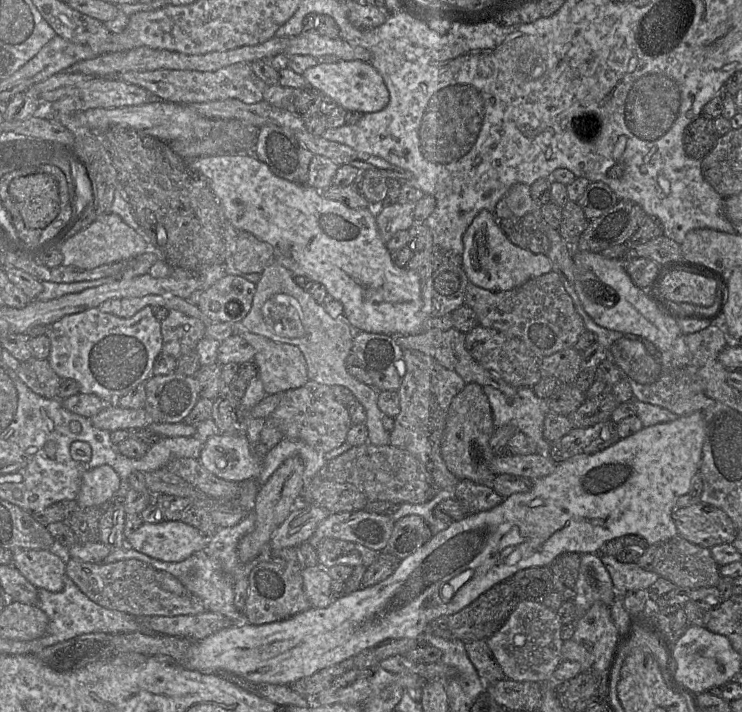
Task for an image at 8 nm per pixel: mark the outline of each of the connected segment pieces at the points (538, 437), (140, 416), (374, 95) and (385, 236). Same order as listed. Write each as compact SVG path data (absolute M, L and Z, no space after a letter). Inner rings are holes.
M492 386L482 387L491 405L495 427L514 426L536 444L536 453L549 455L552 443L543 435L544 420L550 413L548 400L538 397L530 387L518 388L512 399Z
M117 405L101 410L90 419L94 427L110 432L121 429L144 428L154 423L153 418L143 407L129 409Z
M340 60L335 63L319 63L305 70L302 75L308 87L329 96L346 111L359 111L363 114L378 112L390 101L390 94L383 77L370 62Z
M396 202L376 209L377 227L385 244L396 232L408 230L414 224L415 204Z

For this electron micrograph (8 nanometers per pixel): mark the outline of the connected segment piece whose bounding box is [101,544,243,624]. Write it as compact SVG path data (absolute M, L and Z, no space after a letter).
M125 544L121 548L112 550L101 562L109 564L120 560L137 559L151 565L158 571L164 571L174 576L186 589L186 591L195 597L206 609L206 612L216 612L231 619L234 624L243 622L243 613L238 611L234 604L234 584L229 575L225 574L220 565L212 560L204 550L200 550L192 554L181 562L165 562L155 558L151 558Z

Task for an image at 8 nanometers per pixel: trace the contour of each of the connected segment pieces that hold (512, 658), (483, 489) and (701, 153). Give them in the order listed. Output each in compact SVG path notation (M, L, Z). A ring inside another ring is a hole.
M523 600L505 624L486 641L507 679L519 682L549 681L562 661L562 626L556 611L542 602Z
M468 479L459 480L455 488L455 497L467 509L468 514L490 510L504 500L491 485L479 484Z
M702 114L684 130L685 152L689 157L702 161L714 148L718 138L714 119Z

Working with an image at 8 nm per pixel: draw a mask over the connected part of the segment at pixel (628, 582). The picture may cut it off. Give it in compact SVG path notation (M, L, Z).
M602 555L601 561L613 582L618 595L637 589L648 589L660 577L654 571L647 571L637 563L622 563L615 556Z

